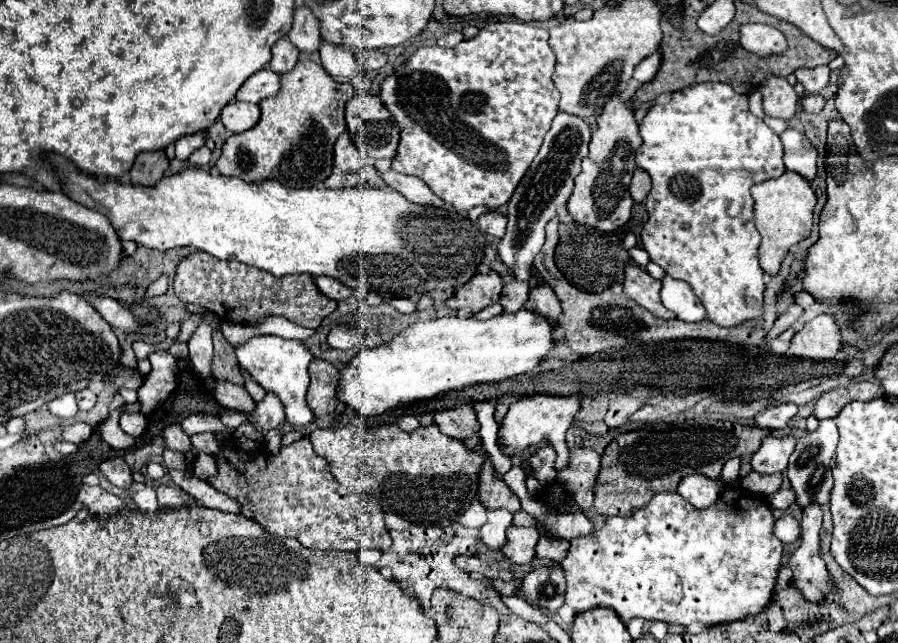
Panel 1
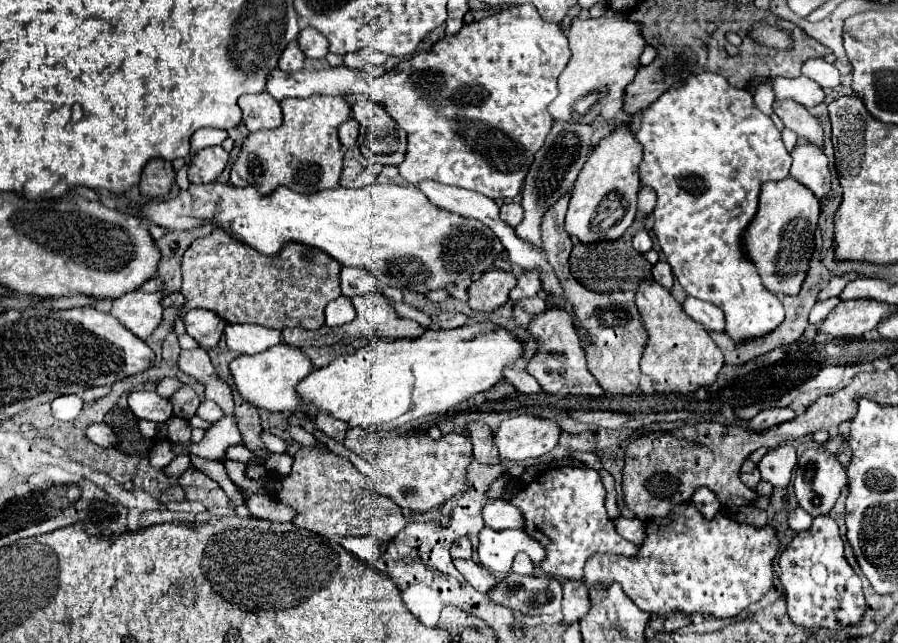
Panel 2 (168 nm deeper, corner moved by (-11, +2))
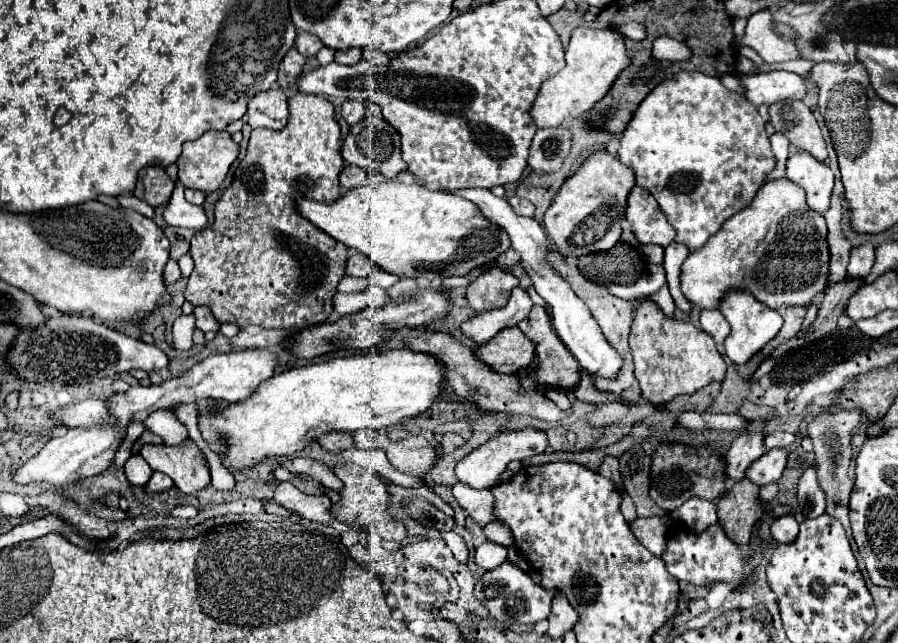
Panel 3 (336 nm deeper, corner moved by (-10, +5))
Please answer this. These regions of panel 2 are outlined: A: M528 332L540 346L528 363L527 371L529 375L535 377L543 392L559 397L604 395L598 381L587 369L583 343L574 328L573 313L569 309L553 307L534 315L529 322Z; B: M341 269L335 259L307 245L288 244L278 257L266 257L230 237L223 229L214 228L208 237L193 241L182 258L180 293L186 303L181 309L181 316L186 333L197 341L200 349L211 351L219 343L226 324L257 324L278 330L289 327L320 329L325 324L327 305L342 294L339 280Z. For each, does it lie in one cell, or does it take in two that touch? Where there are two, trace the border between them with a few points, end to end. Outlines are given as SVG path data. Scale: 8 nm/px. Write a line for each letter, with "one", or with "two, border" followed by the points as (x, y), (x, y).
A: one
B: two, border (181, 313), (195, 307), (205, 308), (215, 313), (226, 323)

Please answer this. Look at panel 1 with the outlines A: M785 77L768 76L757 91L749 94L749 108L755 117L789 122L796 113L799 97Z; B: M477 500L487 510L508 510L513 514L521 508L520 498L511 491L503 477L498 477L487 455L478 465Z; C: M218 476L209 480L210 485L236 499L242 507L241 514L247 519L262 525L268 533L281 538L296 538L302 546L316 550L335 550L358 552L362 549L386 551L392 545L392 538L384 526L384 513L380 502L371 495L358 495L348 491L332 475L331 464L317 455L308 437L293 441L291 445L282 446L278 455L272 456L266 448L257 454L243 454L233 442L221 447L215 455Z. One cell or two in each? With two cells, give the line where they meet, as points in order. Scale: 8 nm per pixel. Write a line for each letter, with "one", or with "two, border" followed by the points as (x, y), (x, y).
A: two, border (757, 89), (761, 96), (763, 113), (766, 116)
B: one
C: one

